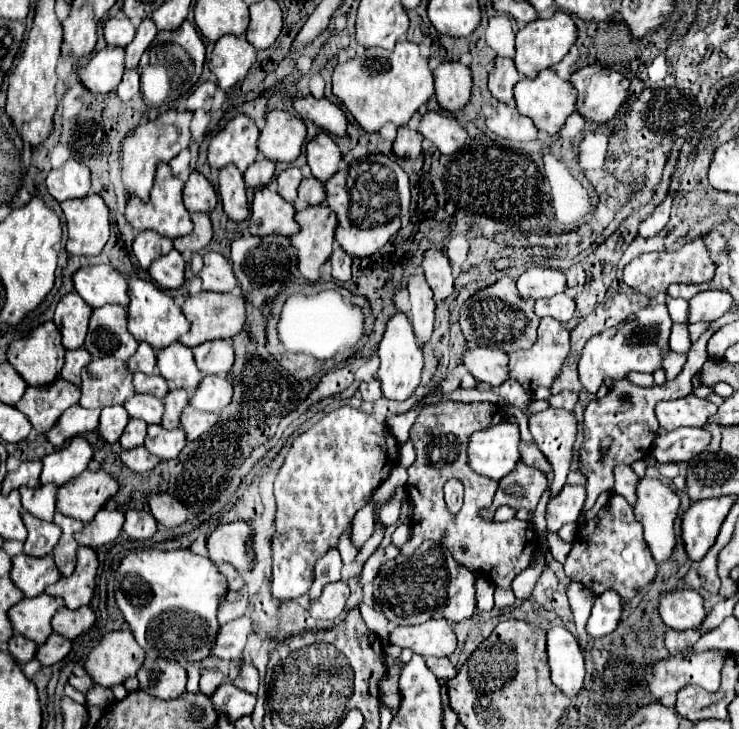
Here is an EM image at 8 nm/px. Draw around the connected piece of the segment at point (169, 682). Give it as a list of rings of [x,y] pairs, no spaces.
[[[147,656],[143,668],[137,672],[139,688],[151,696],[157,696],[161,700],[173,700],[183,694],[187,684],[185,668],[173,660],[167,658],[153,658]]]

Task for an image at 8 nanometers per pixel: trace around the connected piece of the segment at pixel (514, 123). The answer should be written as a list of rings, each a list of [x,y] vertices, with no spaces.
[[[501,102],[497,104],[497,114],[487,120],[487,128],[497,136],[513,142],[529,142],[539,136],[539,130],[531,118],[521,116],[513,106]]]

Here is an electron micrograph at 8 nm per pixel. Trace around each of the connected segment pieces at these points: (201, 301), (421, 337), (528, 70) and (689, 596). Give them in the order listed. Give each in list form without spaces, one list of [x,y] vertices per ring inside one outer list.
[[[201,292],[195,296],[189,296],[183,304],[183,314],[191,322],[189,334],[181,338],[181,342],[189,348],[199,346],[209,340],[221,340],[221,338],[233,338],[237,336],[245,326],[245,300],[235,294],[215,294],[215,292]]]
[[[411,276],[407,280],[407,290],[409,290],[409,302],[411,302],[409,316],[413,322],[415,338],[419,346],[423,346],[433,334],[433,322],[435,322],[433,292],[427,286],[423,276]]]
[[[557,10],[549,20],[535,20],[529,22],[527,26],[523,26],[517,32],[517,54],[515,54],[515,66],[519,70],[519,74],[527,76],[527,78],[535,78],[543,68],[551,68],[553,64],[557,64],[567,52],[569,48],[575,44],[577,32],[575,32],[575,22],[569,14]]]
[[[681,588],[663,594],[659,614],[663,622],[673,630],[699,628],[707,616],[703,608],[703,596],[691,588]]]

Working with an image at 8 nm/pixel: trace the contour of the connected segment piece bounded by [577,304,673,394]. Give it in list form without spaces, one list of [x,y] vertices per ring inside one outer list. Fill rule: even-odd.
[[[665,304],[659,306],[645,306],[635,316],[629,316],[621,324],[605,330],[603,334],[593,336],[579,358],[577,372],[583,388],[595,394],[603,382],[603,378],[625,378],[631,372],[649,372],[661,370],[663,358],[669,352],[669,332],[671,332],[671,318]]]

